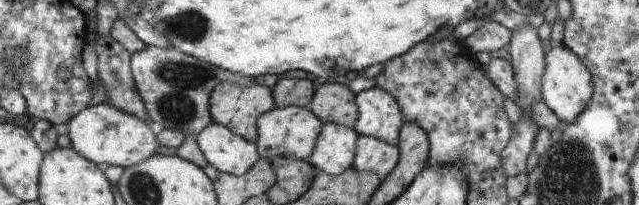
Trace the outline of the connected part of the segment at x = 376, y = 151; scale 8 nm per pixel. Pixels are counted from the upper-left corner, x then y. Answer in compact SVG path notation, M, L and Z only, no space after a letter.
M359 135L353 169L373 173L380 182L395 169L399 161L399 148L371 136Z

